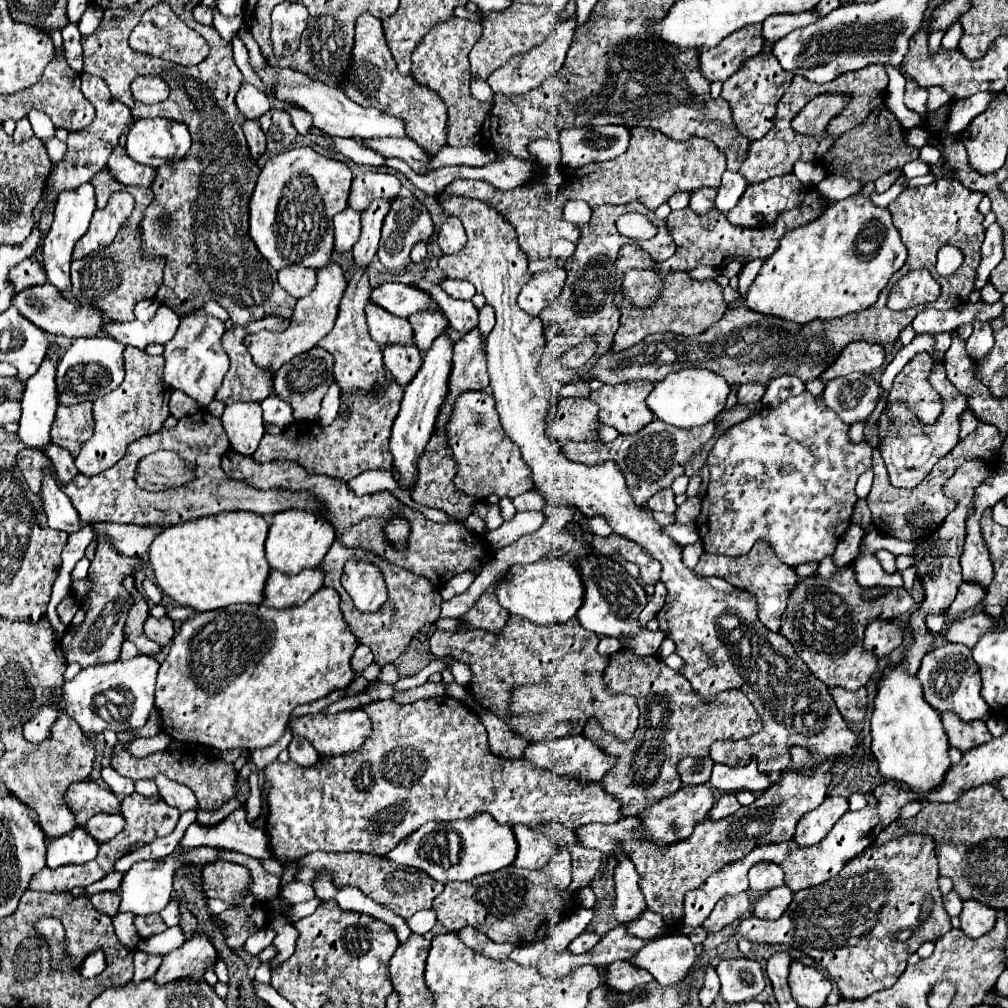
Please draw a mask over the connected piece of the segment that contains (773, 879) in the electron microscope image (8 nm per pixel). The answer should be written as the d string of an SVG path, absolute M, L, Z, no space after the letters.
M757 863L749 869L749 887L755 893L767 893L783 885L783 869L775 863Z

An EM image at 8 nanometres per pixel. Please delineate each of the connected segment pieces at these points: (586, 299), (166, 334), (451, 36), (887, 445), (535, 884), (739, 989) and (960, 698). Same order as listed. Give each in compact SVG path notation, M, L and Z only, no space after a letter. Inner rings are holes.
M629 201L627 205L601 205L601 207L595 207L593 209L593 215L591 215L591 221L585 223L585 225L579 225L579 241L577 241L577 249L575 253L565 261L565 271L567 271L567 281L563 285L563 291L561 295L543 311L543 319L553 323L553 325L559 325L561 333L555 335L547 345L545 345L545 355L543 355L543 363L541 363L541 369L545 371L545 375L549 377L549 381L557 379L557 377L571 377L575 375L573 369L561 369L559 367L559 359L563 353L567 353L567 349L579 345L585 337L595 337L597 341L607 337L607 347L613 345L613 335L617 333L619 329L619 307L615 305L615 257L619 255L619 249L627 243L631 245L639 245L643 247L655 263L661 263L665 259L669 259L673 253L675 253L675 243L673 243L673 237L667 229L667 223L665 219L657 219L655 217L655 211L651 209L645 209L643 203L639 201ZM631 211L637 211L637 213L643 213L649 217L649 221L653 225L657 225L657 235L649 241L639 241L639 239L629 239L629 237L621 237L617 227L615 227L615 221L621 213L631 213Z
M160 304L155 317L149 323L129 321L129 323L105 323L101 335L109 335L125 345L133 345L145 351L147 345L159 343L165 345L175 335L179 327L179 315L175 315L167 305Z
M453 17L451 21L445 21L441 25L435 25L425 39L417 45L411 57L411 77L435 91L441 101L447 105L447 143L453 147L465 147L465 145L477 145L477 147L489 147L491 140L491 105L475 101L469 93L469 49L479 41L483 31L481 23L473 23L469 19Z
M943 365L933 367L929 381L943 401L943 413L939 421L935 421L935 425L924 425L904 403L895 401L889 411L891 416L889 431L879 443L879 451L885 461L889 481L893 487L899 487L899 489L913 489L915 485L919 485L927 477L927 473L933 469L933 465L941 457L945 457L959 441L959 413L967 409L967 399L947 381Z
M567 849L555 851L551 861L539 869L519 869L519 867L503 867L493 873L479 875L471 881L453 881L447 883L443 893L435 897L433 911L437 913L437 921L447 931L459 931L463 927L475 927L485 933L495 943L515 943L515 941L539 941L545 939L547 933L559 923L559 911L555 903L563 889L571 883L571 855Z
M729 959L717 965L721 979L721 997L727 1003L753 1001L765 989L763 969L753 959Z
M947 643L943 647L931 649L923 661L921 667L917 671L919 681L923 683L923 693L925 693L925 701L939 713L943 711L951 711L955 713L961 721L969 723L969 721L987 721L991 717L991 707L981 699L979 691L981 691L981 677L979 677L979 669L971 657L971 649L967 649L965 645L955 645L955 643Z

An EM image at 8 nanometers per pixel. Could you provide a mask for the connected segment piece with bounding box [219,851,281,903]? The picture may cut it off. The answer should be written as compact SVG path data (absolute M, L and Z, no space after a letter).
M225 851L223 855L219 855L219 859L237 863L237 865L243 865L243 867L249 869L249 873L251 873L251 885L247 889L251 889L251 895L259 902L265 903L277 896L279 885L281 885L281 877L275 875L275 873L265 871L263 865L257 859L245 857L245 855L235 853L235 851Z

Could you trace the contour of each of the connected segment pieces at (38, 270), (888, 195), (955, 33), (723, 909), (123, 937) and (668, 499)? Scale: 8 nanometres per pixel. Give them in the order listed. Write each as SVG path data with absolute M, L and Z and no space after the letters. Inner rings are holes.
M27 257L27 261L21 261L15 265L15 269L11 269L11 285L15 285L15 293L43 283L47 283L45 269L37 263L35 257Z
M901 175L901 177L897 179L897 183L891 185L889 191L885 191L885 195L879 195L877 191L873 191L873 193L871 193L871 201L873 201L875 205L879 205L879 207L887 207L887 205L905 189L905 179L907 179L907 177Z
M957 23L955 27L951 25L949 31L947 31L945 37L943 37L943 47L945 47L947 51L949 51L949 49L957 49L961 35L963 35L963 27L961 27L961 23Z
M735 893L735 895L725 895L715 909L711 911L711 915L707 917L707 921L703 923L703 929L707 929L709 933L715 933L731 923L735 923L737 919L745 917L745 913L749 911L749 897L747 893Z
M117 913L117 917L113 919L117 939L119 939L125 947L129 947L129 949L135 949L135 945L137 945L137 941L139 941L139 935L137 935L137 931L135 931L133 919L135 919L133 913Z
M661 489L659 493L655 493L649 501L647 501L647 507L651 511L663 511L663 513L675 513L677 505L673 501L673 491L671 489Z

